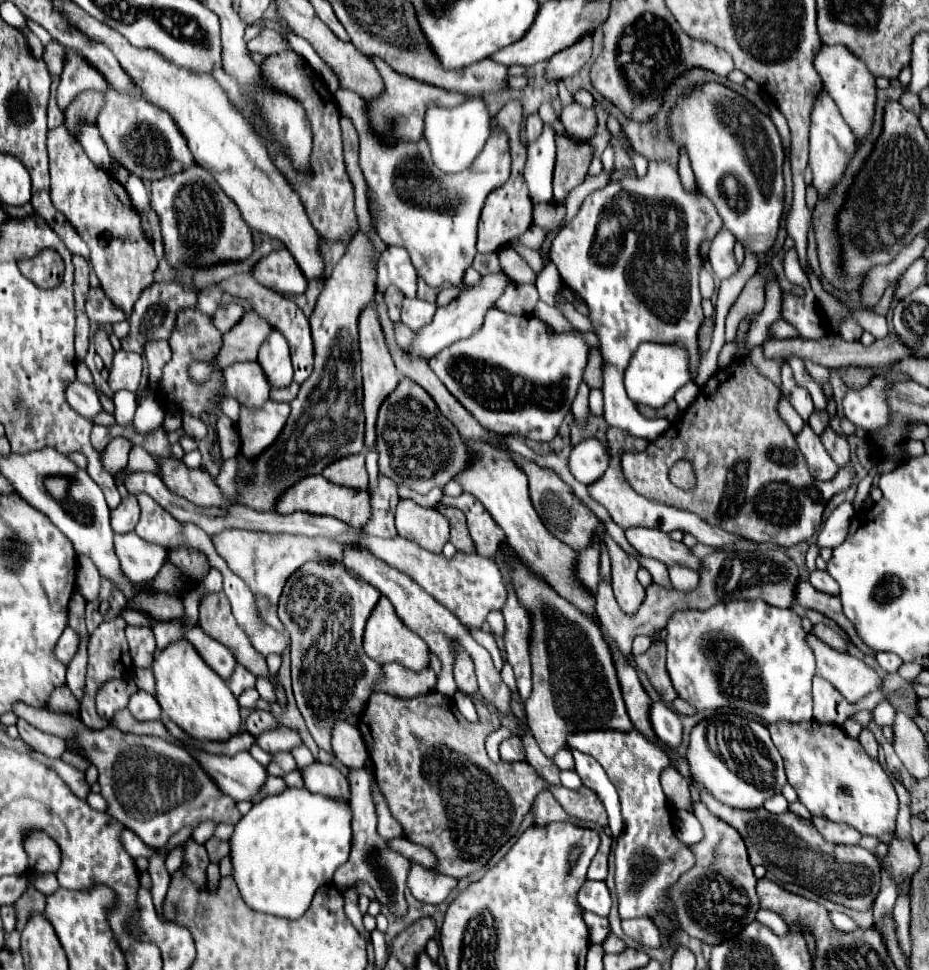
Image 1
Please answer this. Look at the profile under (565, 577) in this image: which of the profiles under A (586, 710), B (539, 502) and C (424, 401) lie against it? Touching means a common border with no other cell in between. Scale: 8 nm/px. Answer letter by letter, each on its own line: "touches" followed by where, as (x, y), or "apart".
A: touches (558, 593)
B: touches (534, 507)
C: touches (471, 464)

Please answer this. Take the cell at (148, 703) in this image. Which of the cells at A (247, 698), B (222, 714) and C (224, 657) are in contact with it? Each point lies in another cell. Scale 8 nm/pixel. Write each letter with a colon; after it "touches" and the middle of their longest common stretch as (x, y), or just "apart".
A: apart
B: touches (158, 703)
C: apart

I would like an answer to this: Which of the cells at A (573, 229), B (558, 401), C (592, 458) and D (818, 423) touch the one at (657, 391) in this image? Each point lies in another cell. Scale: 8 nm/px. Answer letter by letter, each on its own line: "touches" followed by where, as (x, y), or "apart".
A: touches (657, 343)
B: apart
C: apart
D: apart

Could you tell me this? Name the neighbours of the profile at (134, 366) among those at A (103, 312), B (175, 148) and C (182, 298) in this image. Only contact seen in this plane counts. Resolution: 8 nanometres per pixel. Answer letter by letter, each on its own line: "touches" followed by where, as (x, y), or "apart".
A: apart
B: apart
C: touches (131, 351)

